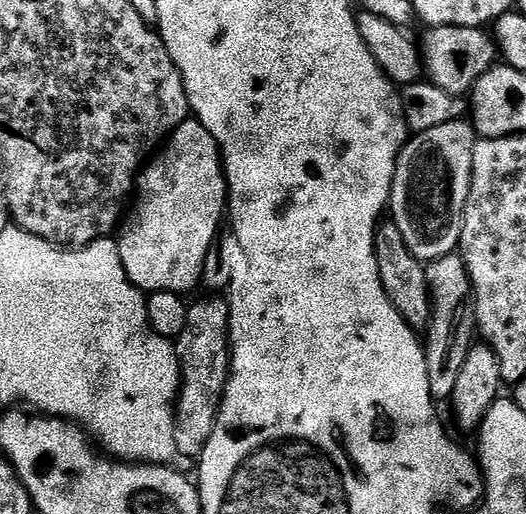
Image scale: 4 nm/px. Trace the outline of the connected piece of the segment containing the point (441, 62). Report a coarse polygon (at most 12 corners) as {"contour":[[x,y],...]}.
{"contour":[[431,27],[421,70],[436,89],[469,96],[496,63],[481,27]]}

